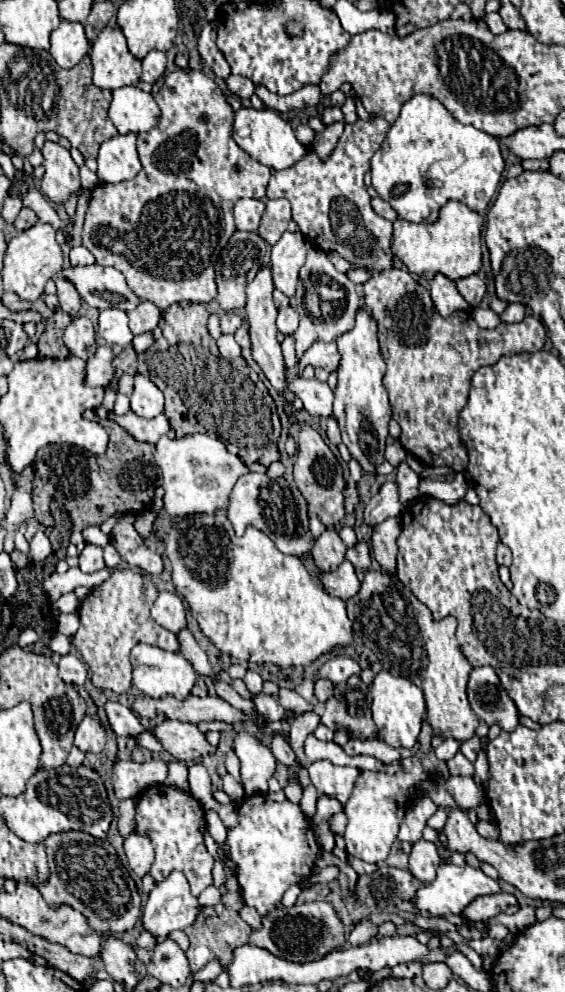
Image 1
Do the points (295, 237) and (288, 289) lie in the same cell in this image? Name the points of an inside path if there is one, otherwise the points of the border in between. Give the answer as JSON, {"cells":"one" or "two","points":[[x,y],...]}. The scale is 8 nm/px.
{"cells":"one","points":[[285,263]]}

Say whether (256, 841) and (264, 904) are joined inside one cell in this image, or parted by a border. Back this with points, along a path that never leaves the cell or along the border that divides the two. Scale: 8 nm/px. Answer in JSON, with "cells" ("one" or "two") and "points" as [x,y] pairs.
{"cells":"one","points":[[265,843]]}

